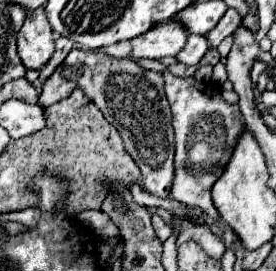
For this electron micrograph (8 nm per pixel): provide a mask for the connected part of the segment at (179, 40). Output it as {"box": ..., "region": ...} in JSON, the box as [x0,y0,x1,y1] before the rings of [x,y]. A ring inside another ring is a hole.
{"box":[131,19,189,59],"region":[[[177,19],[161,21],[147,33],[131,39],[133,59],[163,59],[167,55],[177,55],[185,47],[187,37],[189,31],[185,31],[185,27]]]}

